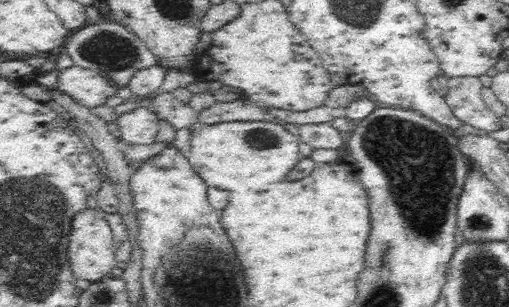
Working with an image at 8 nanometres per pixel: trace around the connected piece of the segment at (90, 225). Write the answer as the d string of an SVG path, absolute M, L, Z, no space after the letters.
M100 206L83 208L71 218L69 242L67 244L67 260L71 274L76 279L89 280L91 283L109 277L110 271L118 266L113 247L111 228L105 220L105 212Z

